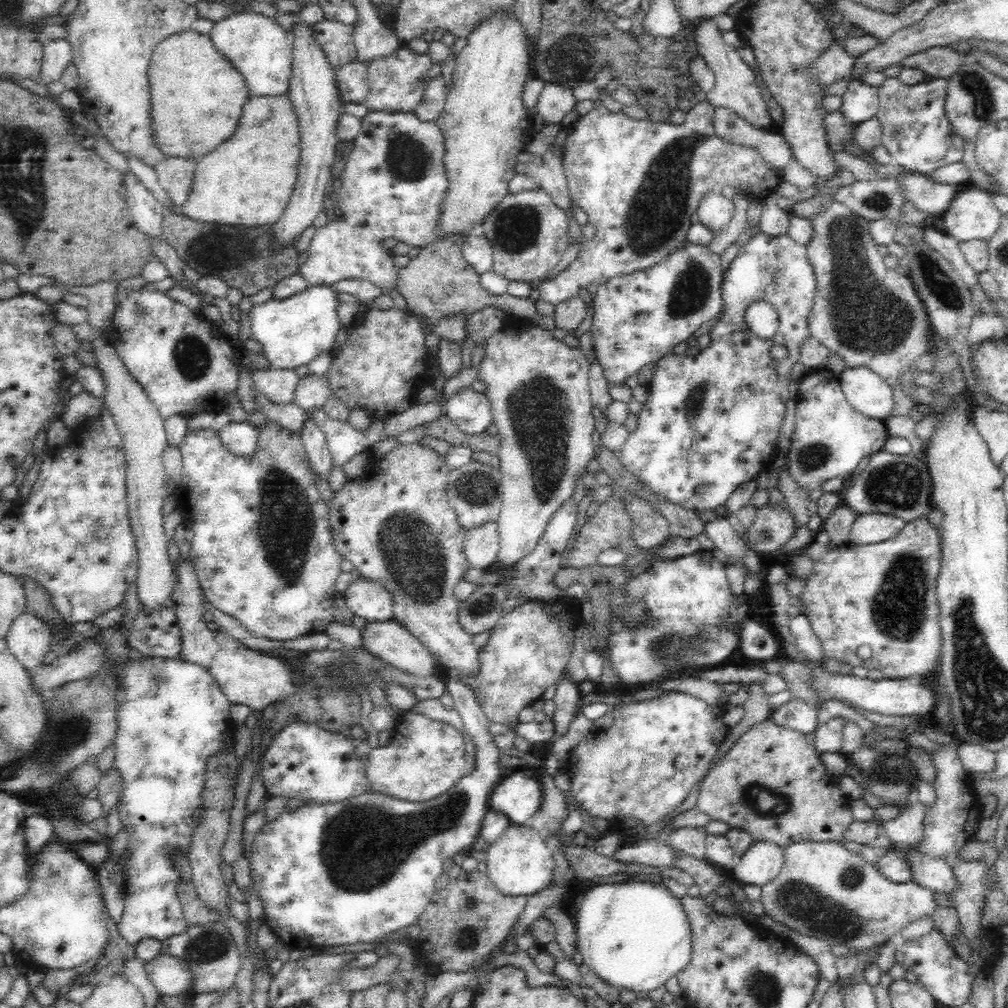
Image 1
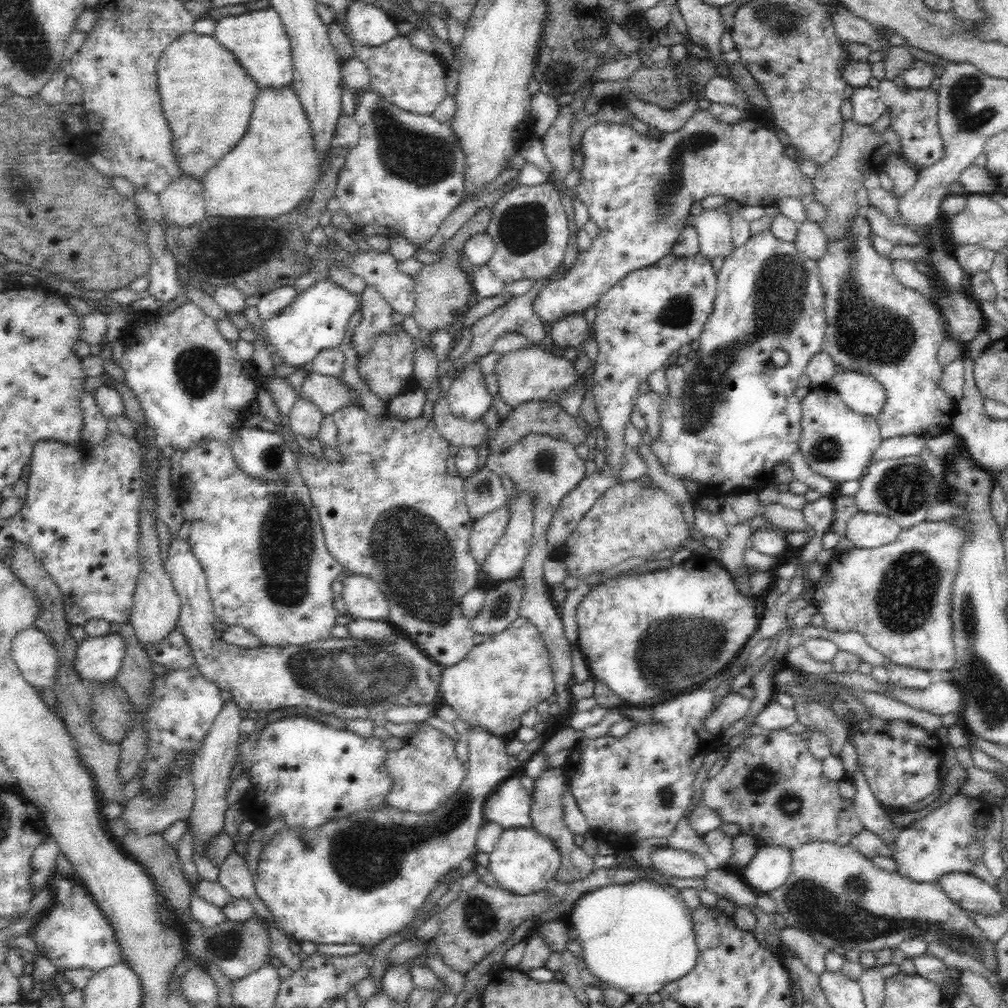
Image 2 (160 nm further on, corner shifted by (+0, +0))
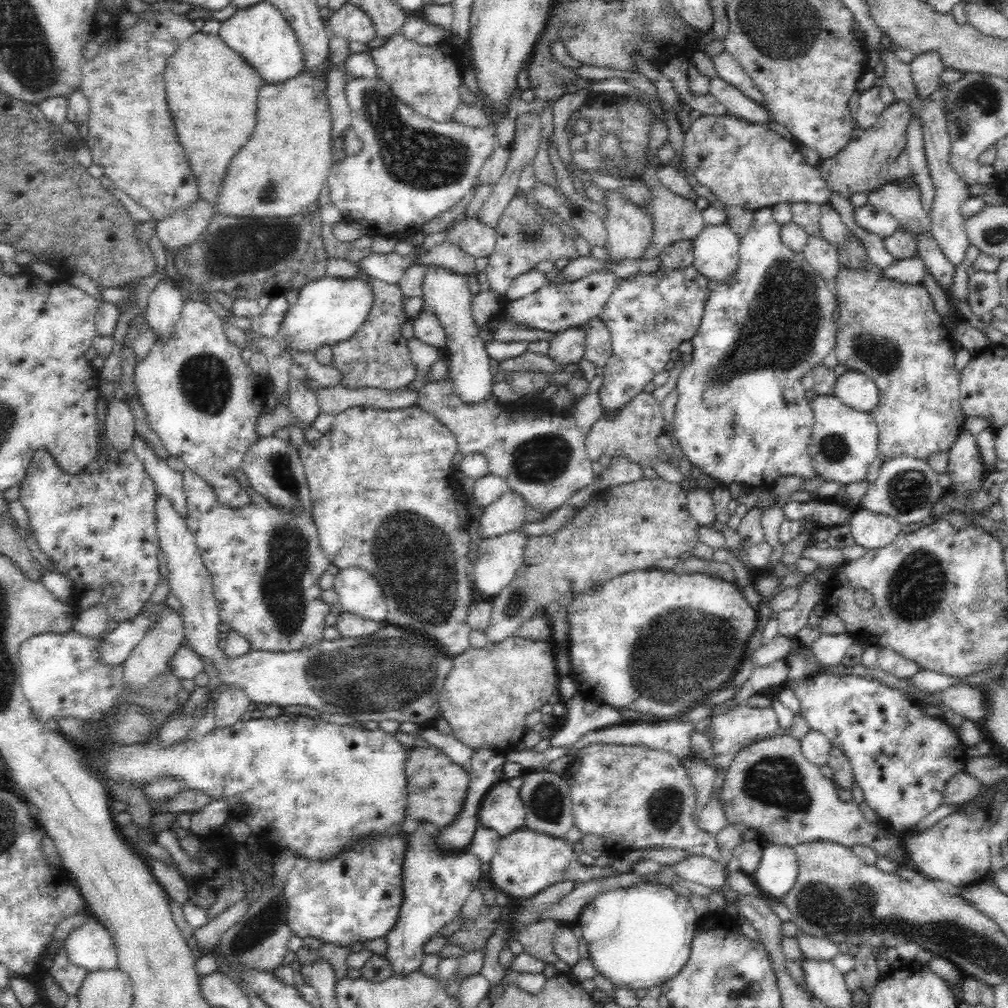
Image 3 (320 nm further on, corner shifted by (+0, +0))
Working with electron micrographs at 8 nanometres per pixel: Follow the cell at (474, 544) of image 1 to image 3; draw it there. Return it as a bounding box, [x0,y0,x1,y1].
[479,492,526,539]

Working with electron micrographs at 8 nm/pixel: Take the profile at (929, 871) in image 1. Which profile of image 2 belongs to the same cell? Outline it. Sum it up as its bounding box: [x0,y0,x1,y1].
[934,872,1006,916]

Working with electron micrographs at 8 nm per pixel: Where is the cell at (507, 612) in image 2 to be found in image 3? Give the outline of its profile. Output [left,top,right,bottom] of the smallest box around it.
[485,478,699,644]

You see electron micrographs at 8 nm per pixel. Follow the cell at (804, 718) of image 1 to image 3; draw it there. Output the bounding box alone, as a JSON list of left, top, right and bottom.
[711,705,780,755]

